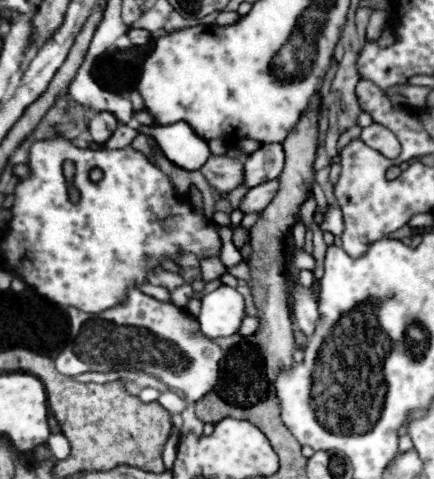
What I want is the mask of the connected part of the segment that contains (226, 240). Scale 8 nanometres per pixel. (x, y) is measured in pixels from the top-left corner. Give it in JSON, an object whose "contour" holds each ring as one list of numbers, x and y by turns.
{"contour":[[222,226,220,228,220,238,222,238,222,252,220,252,220,260,226,268,230,266,236,266,242,262,242,254,236,250,236,246,232,244,232,232,230,228]]}

